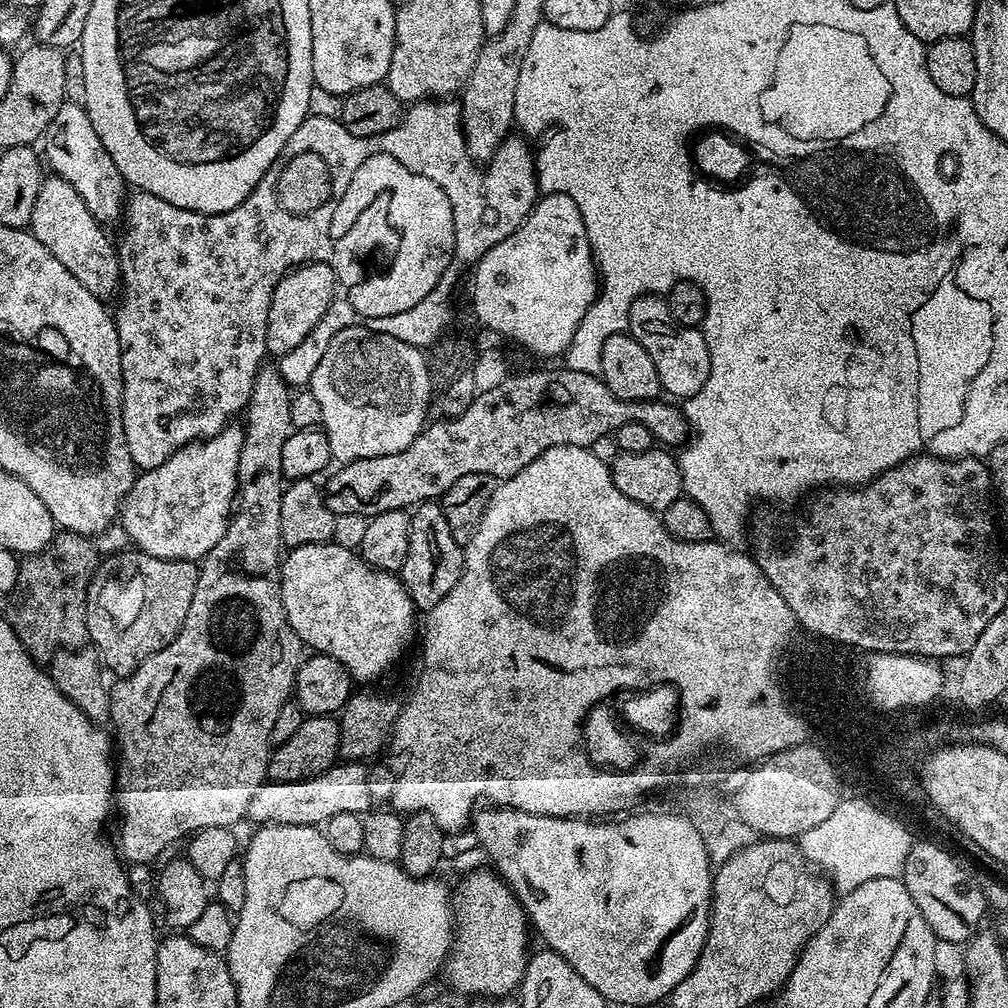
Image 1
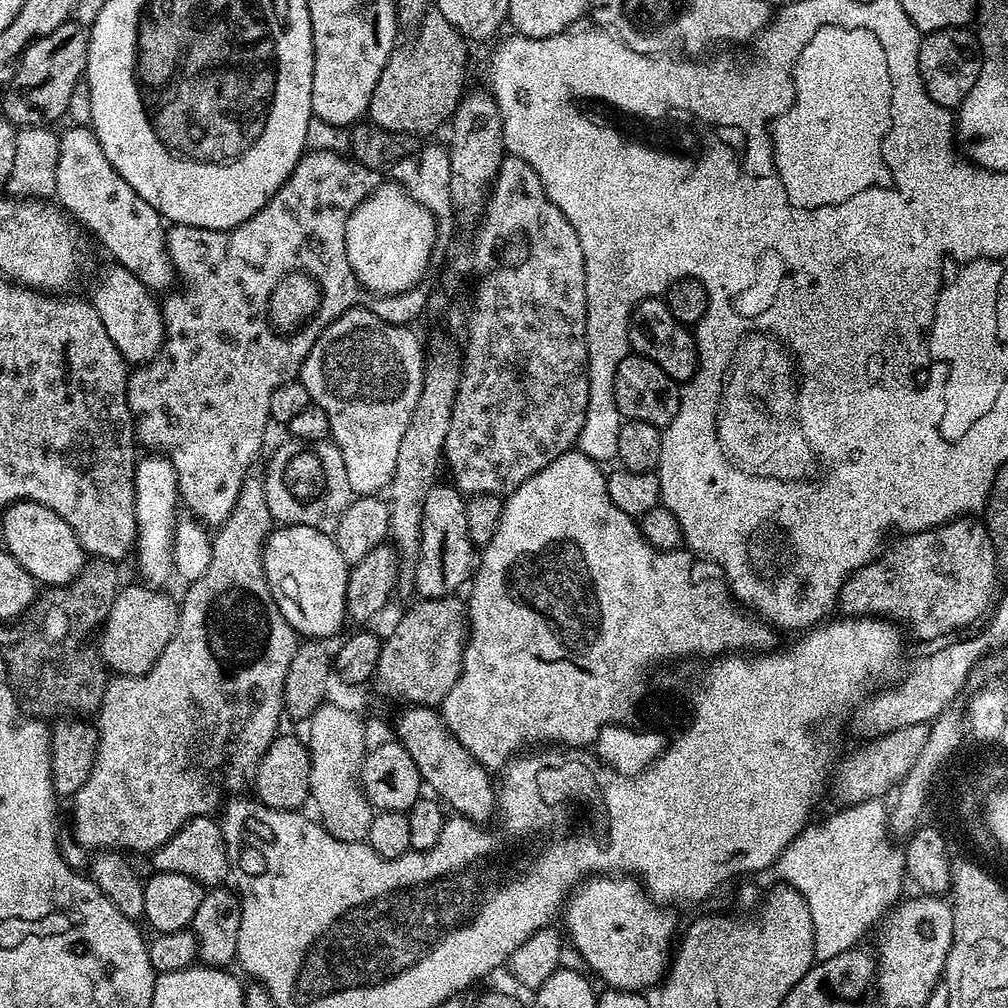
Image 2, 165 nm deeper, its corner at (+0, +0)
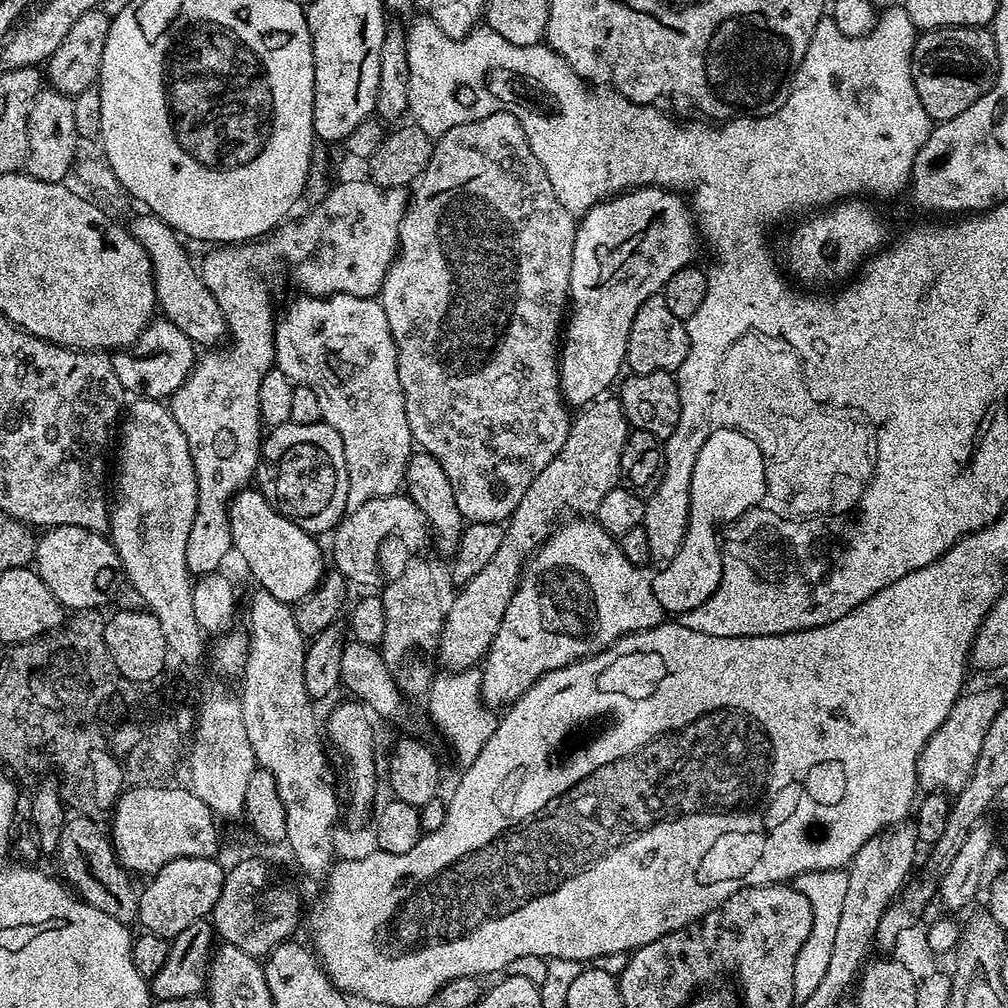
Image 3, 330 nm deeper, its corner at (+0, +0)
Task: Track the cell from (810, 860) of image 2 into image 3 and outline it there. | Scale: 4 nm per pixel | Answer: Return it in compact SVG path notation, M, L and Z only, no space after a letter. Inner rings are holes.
M843 869L803 872L794 881L794 887L809 899L811 909L814 910L814 926L809 938L802 944L794 964L794 994L797 1003L803 1004L806 998L814 994L830 966L831 948L834 946L835 931L838 930L848 886L848 874Z

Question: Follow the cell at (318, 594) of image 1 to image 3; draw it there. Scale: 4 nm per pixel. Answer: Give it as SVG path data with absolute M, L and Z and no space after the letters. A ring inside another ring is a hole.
M249 486L232 497L232 503L228 505L228 521L235 555L244 559L249 574L260 583L257 585L263 591L292 606L318 586L326 571L326 556L316 545L317 537L294 526L294 522L273 510L268 499L255 487Z

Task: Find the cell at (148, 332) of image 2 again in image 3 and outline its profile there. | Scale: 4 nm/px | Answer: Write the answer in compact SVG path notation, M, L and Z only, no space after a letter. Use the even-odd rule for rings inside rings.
M154 318L142 330L142 334L127 348L111 353L114 374L129 397L142 400L167 401L182 386L198 359L197 345L193 344L174 322Z

